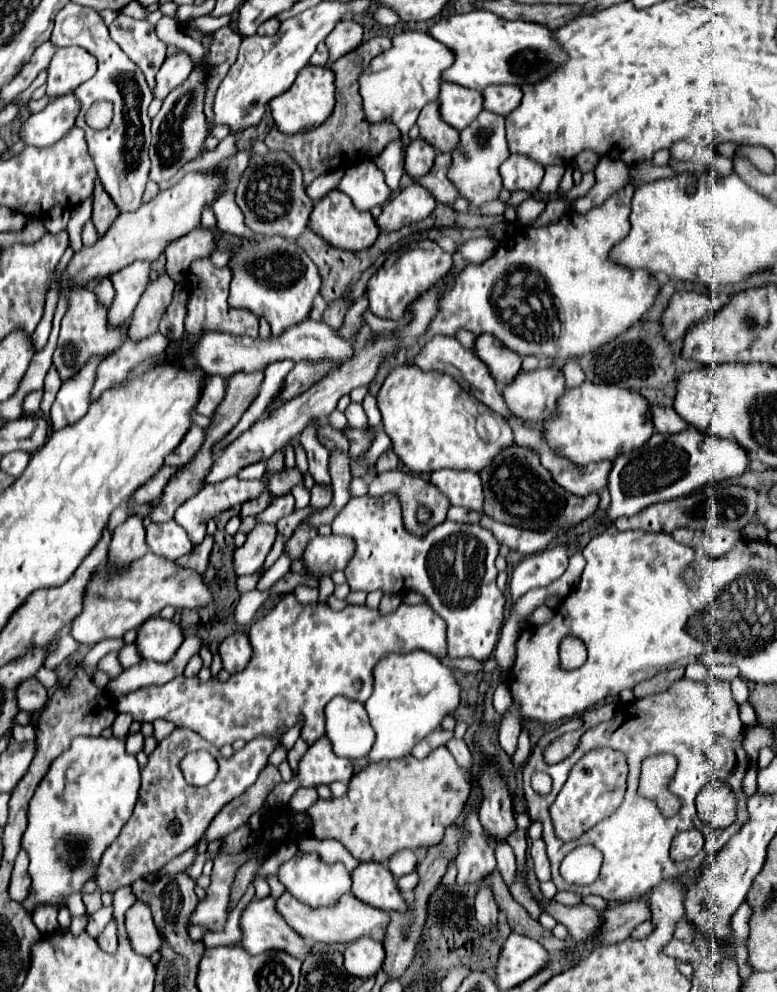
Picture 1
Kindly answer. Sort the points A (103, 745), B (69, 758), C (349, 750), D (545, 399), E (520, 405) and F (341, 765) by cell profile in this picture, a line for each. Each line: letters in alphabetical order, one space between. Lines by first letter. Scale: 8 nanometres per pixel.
A B
C
D E
F

